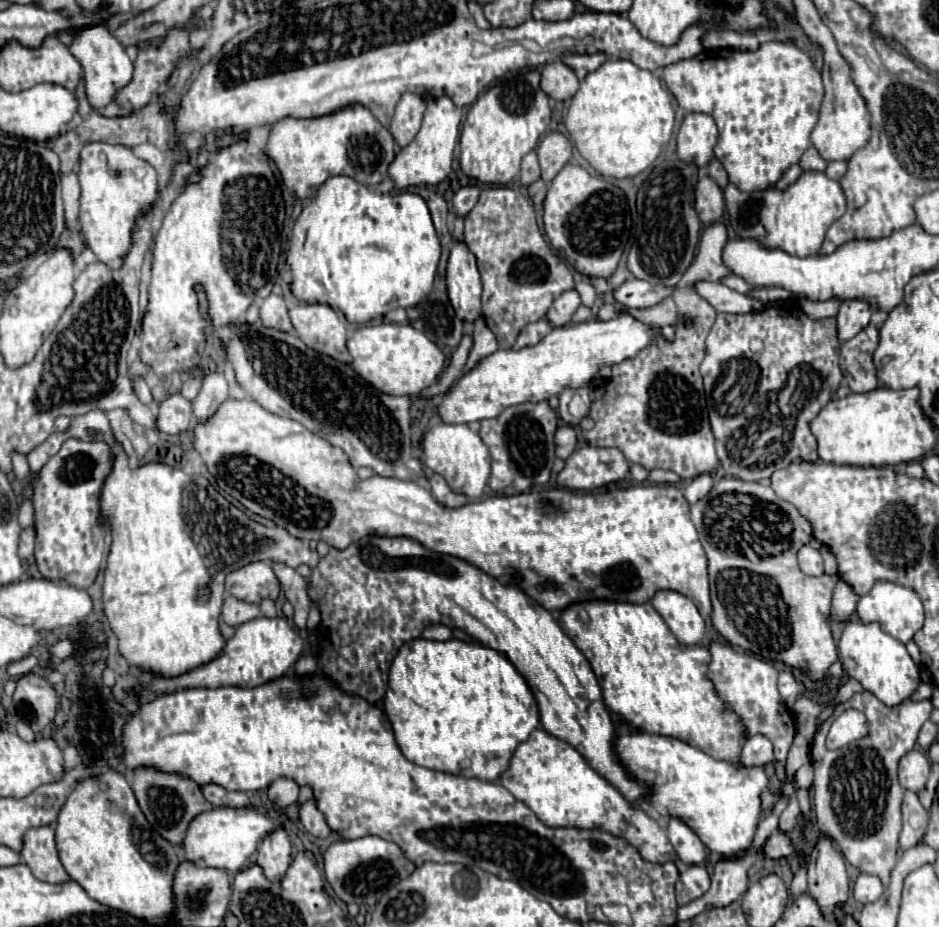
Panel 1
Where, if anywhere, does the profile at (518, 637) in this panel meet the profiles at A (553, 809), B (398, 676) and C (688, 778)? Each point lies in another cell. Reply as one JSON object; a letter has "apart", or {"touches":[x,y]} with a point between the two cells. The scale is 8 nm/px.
{"A":{"touches":[591,766]},"B":{"touches":[517,671]},"C":{"touches":[626,767]}}

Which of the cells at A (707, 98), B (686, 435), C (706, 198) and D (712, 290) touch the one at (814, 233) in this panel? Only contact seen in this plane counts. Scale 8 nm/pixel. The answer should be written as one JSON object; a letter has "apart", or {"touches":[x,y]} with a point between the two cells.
{"A":{"touches":[746,191]},"B":{"touches":[727,229]},"C":{"touches":[724,200]},"D":"apart"}

